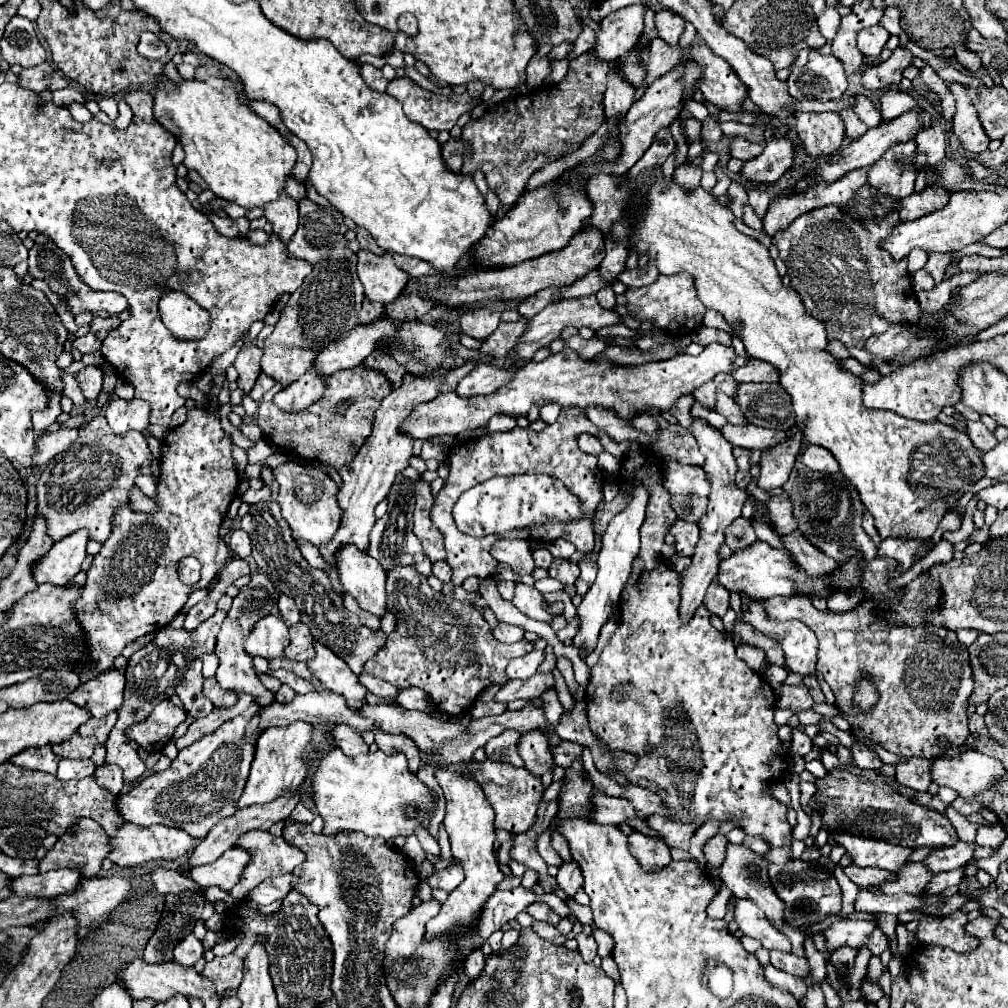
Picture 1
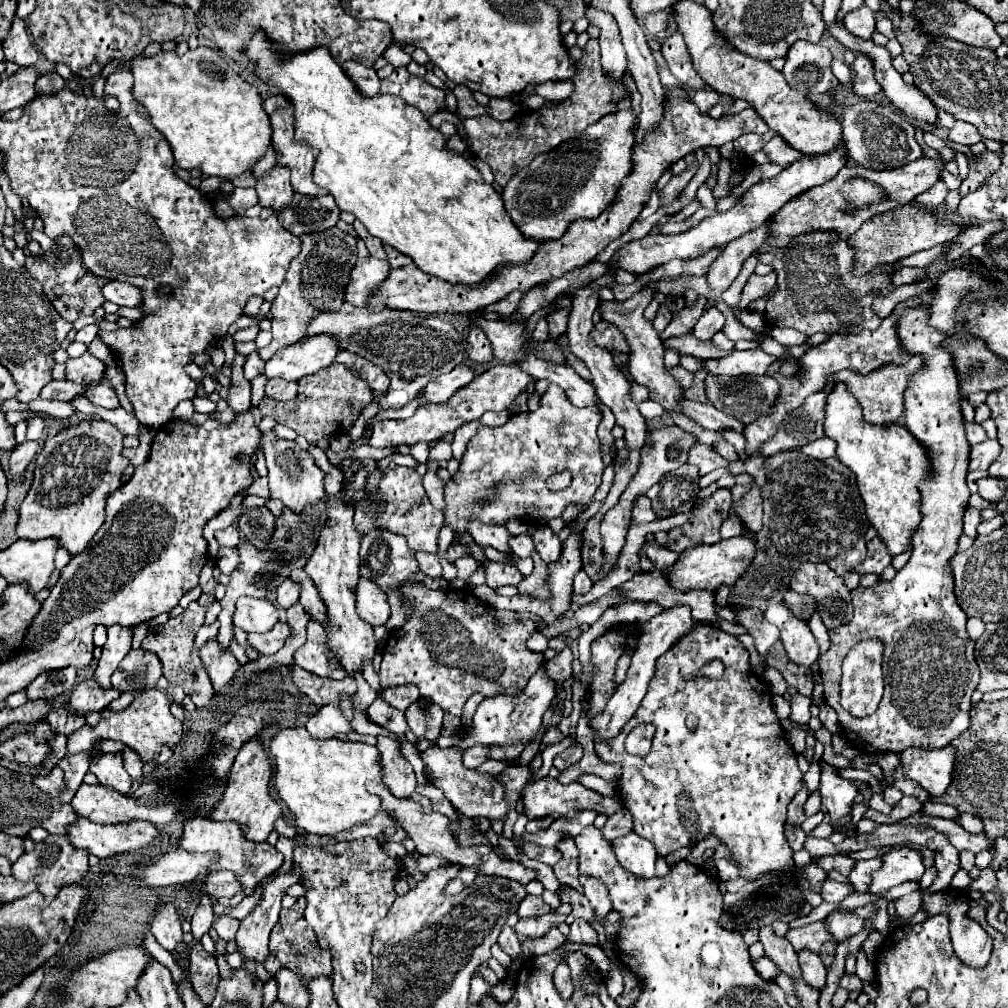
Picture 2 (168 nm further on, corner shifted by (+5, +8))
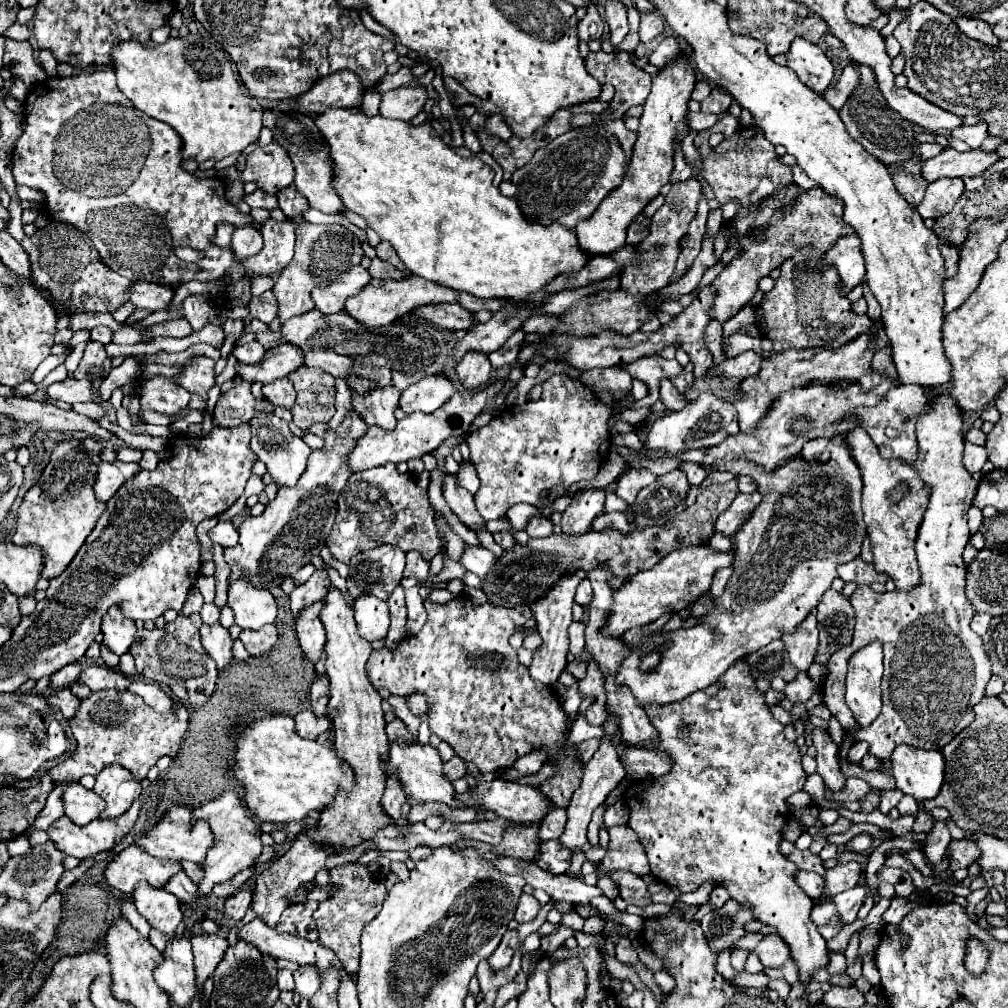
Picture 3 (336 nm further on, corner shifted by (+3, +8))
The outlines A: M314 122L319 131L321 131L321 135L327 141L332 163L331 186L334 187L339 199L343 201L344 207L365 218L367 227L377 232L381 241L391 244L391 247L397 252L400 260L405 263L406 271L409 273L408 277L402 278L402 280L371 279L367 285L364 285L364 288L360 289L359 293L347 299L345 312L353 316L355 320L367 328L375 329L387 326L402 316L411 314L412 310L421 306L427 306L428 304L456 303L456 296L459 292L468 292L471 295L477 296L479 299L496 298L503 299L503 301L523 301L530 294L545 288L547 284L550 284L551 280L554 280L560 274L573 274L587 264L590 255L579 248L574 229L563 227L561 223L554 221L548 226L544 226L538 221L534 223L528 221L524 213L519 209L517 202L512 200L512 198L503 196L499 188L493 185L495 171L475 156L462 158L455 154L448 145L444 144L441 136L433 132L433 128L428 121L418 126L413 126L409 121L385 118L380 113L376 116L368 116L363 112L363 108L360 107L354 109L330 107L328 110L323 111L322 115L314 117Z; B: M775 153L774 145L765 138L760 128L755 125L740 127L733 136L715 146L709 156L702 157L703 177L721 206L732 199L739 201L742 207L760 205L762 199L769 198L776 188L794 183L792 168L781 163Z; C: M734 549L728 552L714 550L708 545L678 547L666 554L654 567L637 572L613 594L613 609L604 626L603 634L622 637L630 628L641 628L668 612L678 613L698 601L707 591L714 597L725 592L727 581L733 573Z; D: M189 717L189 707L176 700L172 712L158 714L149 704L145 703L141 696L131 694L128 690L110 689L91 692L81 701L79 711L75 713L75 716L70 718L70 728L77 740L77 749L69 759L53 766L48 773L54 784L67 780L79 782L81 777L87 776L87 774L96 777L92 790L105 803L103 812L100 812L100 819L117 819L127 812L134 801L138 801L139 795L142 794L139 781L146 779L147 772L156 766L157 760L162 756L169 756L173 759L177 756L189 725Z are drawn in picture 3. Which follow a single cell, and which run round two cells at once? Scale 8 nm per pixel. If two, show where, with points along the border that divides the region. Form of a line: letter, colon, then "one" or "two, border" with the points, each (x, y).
A: two, border (409, 274), (416, 274), (425, 279), (446, 285), (458, 292)
B: one
C: two, border (732, 566), (722, 568), (715, 573), (711, 580), (710, 590)
D: two, border (96, 776), (104, 767), (116, 762), (138, 781)

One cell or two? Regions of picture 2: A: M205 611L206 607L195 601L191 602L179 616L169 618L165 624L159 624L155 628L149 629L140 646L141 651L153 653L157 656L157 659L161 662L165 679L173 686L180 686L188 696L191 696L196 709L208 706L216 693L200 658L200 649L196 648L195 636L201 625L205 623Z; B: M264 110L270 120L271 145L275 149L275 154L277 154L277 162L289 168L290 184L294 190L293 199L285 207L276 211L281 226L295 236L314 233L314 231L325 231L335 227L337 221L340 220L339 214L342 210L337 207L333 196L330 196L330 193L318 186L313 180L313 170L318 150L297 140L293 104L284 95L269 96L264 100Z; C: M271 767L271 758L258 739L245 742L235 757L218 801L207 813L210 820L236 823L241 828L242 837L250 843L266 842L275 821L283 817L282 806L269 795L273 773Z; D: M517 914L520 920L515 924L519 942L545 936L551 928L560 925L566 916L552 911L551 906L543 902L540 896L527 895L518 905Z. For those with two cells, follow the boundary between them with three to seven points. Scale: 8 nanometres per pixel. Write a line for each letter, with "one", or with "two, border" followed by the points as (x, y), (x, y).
A: one
B: two, border (294, 192), (305, 193), (309, 196), (321, 195), (327, 192)
C: one
D: two, border (551, 911), (540, 916), (520, 919)

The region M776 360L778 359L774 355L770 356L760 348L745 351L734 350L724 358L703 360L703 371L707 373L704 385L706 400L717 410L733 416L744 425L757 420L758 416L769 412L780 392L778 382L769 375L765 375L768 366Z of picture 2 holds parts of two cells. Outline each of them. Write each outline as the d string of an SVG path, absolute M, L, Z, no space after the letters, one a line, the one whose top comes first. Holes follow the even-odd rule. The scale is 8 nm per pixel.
M759 349L734 350L729 356L702 361L703 371L715 376L740 376L741 374L765 375L766 369L774 361L774 355Z
M707 373L705 377L706 400L717 410L733 416L744 425L757 420L769 412L774 400L777 399L780 387L778 382L769 375L741 374L740 376L715 376Z

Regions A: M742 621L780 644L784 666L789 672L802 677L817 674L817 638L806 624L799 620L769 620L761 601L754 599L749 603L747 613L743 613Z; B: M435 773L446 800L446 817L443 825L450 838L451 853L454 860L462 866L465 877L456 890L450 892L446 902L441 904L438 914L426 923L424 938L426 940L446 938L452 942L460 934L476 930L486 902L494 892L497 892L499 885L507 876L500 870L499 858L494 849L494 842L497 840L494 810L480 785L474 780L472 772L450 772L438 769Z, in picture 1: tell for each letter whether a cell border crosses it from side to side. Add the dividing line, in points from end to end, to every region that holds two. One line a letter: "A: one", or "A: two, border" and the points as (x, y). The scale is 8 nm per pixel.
A: one
B: one

